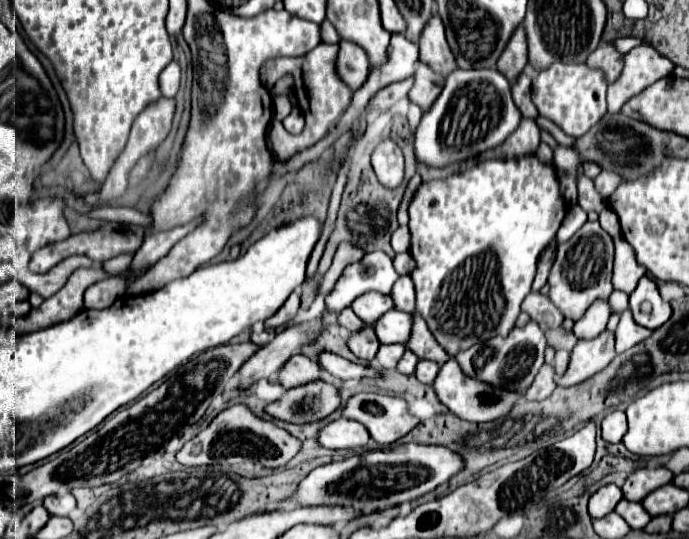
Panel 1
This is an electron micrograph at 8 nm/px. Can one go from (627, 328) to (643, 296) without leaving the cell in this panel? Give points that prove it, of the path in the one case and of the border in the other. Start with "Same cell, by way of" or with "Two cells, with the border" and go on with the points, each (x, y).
Two cells, with the border (629, 308), (632, 310), (634, 321), (636, 321), (638, 325), (642, 325), (642, 327), (646, 327), (646, 329), (653, 330)

